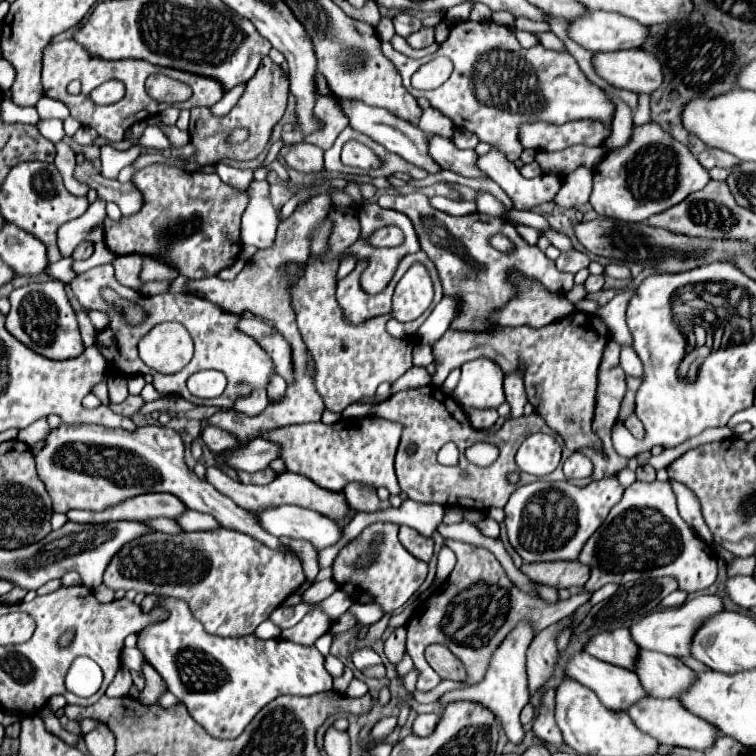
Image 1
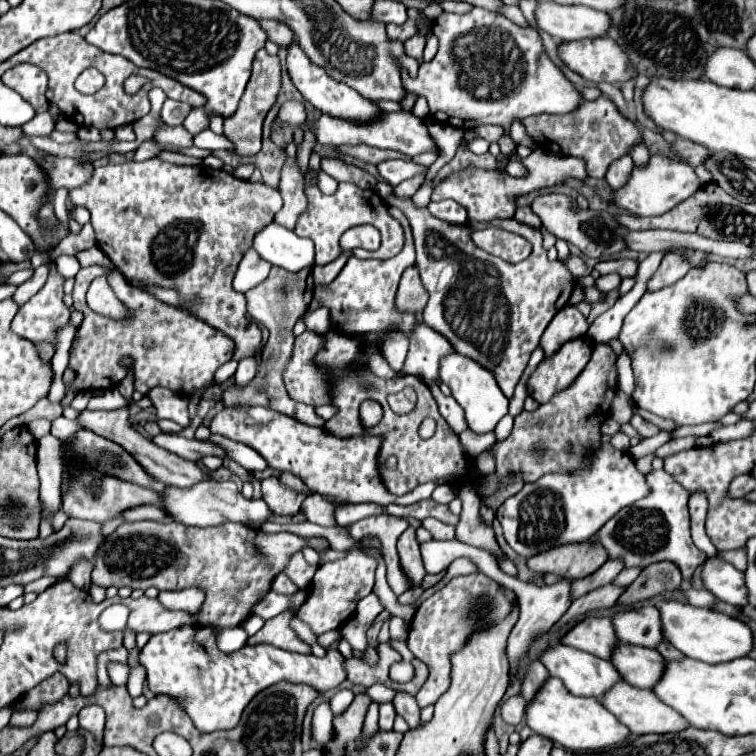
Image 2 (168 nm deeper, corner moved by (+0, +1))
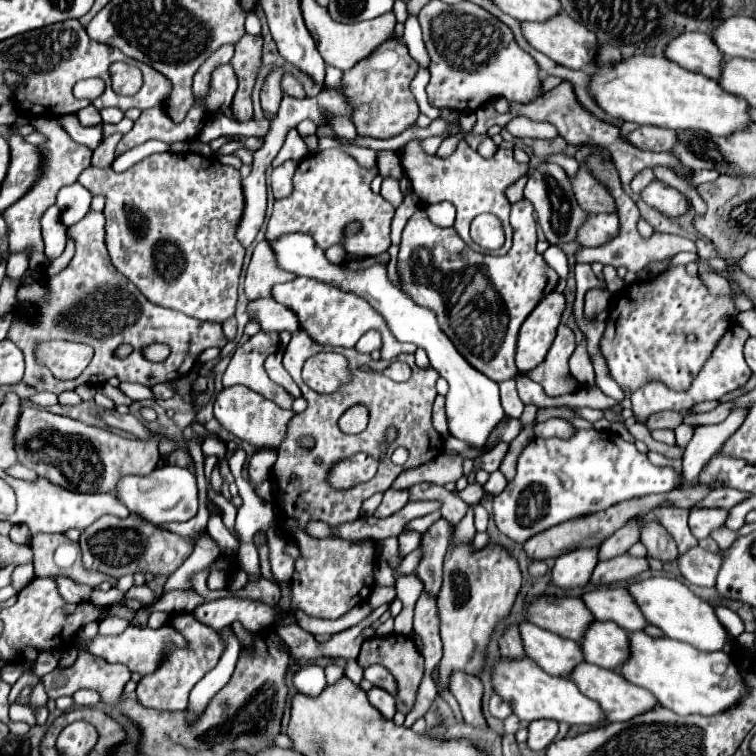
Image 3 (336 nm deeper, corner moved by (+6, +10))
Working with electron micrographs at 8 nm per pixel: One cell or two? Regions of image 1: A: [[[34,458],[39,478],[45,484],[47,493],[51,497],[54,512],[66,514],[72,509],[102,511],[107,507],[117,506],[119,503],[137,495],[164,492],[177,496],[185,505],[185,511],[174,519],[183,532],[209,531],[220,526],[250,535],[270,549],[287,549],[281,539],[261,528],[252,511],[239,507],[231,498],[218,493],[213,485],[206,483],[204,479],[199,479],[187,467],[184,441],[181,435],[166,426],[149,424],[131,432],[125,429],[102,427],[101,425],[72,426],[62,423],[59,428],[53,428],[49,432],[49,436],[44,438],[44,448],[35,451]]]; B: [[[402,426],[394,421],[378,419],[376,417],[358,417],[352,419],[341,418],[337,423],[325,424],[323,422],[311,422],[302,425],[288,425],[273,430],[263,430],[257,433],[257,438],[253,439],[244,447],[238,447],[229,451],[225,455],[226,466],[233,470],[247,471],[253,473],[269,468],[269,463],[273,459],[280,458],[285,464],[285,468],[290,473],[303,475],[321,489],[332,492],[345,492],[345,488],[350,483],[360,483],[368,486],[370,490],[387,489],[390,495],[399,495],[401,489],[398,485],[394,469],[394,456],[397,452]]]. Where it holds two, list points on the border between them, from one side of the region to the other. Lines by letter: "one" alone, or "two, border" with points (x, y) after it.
A: two, border (185, 508), (188, 507), (207, 513), (219, 525)
B: two, border (257, 437), (273, 441), (277, 448), (278, 457)

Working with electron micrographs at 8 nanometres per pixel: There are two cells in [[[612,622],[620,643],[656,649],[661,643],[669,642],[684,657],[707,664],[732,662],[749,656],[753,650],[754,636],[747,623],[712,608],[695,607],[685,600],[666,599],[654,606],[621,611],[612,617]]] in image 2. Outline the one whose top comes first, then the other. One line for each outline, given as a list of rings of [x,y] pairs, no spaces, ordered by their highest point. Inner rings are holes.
[[[666,599],[656,603],[656,608],[661,614],[666,642],[673,644],[684,657],[717,665],[749,656],[753,650],[752,630],[747,623],[738,618],[731,618],[712,608],[695,607],[685,600],[678,602]]]
[[[656,605],[621,611],[612,617],[618,642],[654,648],[666,642],[661,614]]]

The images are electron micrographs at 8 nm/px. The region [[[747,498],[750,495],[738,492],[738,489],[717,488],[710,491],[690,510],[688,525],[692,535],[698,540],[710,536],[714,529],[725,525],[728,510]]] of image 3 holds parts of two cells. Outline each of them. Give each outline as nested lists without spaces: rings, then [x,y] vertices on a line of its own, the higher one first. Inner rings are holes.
[[[717,488],[710,491],[702,501],[696,502],[694,508],[729,510],[747,498],[750,498],[750,495],[745,492],[738,492],[738,489]]]
[[[691,508],[688,517],[689,529],[696,539],[701,540],[710,536],[714,529],[725,525],[727,515],[726,509]]]

